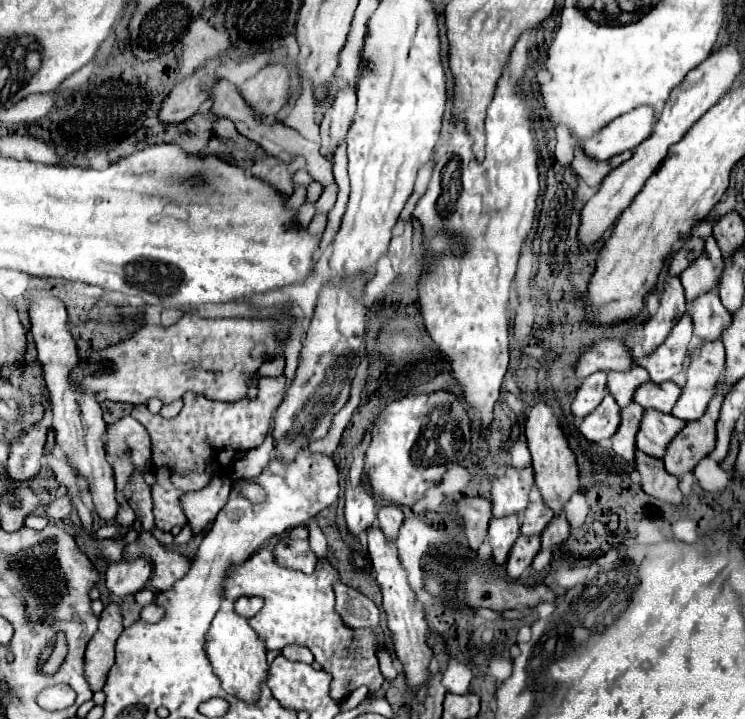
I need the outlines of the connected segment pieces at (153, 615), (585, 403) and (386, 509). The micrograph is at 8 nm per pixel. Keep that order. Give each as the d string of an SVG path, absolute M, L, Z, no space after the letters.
M155 604L144 607L140 613L140 618L148 623L156 623L164 616L164 611L161 607Z
M596 372L588 376L582 386L578 388L578 394L572 402L572 414L576 418L588 416L606 396L606 372Z
M384 504L378 508L378 526L384 530L384 534L394 540L398 536L398 528L404 520L404 512L396 504Z

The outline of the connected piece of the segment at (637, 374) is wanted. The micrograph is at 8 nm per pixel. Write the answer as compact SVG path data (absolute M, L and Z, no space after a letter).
M632 366L626 372L608 372L608 392L614 396L620 408L628 406L632 402L634 390L648 382L648 372L642 366Z

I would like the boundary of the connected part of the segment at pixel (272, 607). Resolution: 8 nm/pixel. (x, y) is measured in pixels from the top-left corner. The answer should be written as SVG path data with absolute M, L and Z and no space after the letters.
M272 538L266 546L256 550L246 562L232 564L224 578L223 594L226 600L235 602L241 596L262 596L264 608L250 620L250 626L260 638L266 640L266 648L284 648L288 644L308 646L318 664L332 674L330 694L334 700L344 700L358 686L368 686L370 694L380 690L384 676L378 668L376 642L384 640L380 628L376 630L352 630L344 626L340 614L334 610L334 582L338 572L328 562L318 562L314 574L306 576L300 570L284 568L276 562L272 550L278 540Z

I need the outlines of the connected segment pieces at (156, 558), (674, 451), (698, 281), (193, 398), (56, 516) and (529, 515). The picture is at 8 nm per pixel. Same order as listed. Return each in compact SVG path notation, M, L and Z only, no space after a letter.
M142 532L142 536L124 550L124 560L134 560L140 556L144 556L152 566L150 586L160 592L170 590L174 582L184 578L192 566L184 554L162 546L150 532Z
M714 396L708 404L708 410L700 420L686 422L684 430L676 434L676 438L668 444L668 450L664 454L664 464L668 474L682 476L714 450L716 442L716 420L720 416L720 404L724 396Z
M706 236L704 242L706 242L704 252L698 258L694 258L688 264L688 268L680 274L684 294L688 300L712 290L724 268L724 258L722 258L720 248L716 246L716 240L712 236Z
M260 378L260 390L254 400L244 398L238 402L214 402L202 398L200 394L186 392L184 394L184 408L172 420L152 416L148 408L136 406L132 416L144 424L152 438L152 462L156 464L158 482L152 486L152 500L154 500L154 518L156 526L164 532L170 532L174 526L186 524L186 514L182 510L180 498L186 492L196 492L210 482L210 476L216 470L226 470L232 460L256 446L262 444L264 436L268 434L268 420L272 412L284 398L286 378Z
M64 496L64 498L58 498L54 502L50 502L48 506L44 506L44 516L48 516L50 520L62 520L70 514L70 510L74 508L70 496Z
M538 500L538 502L532 502L532 504L528 504L528 508L524 510L524 518L522 518L522 534L540 534L546 526L548 526L548 522L554 518L554 512L542 502L542 500Z

